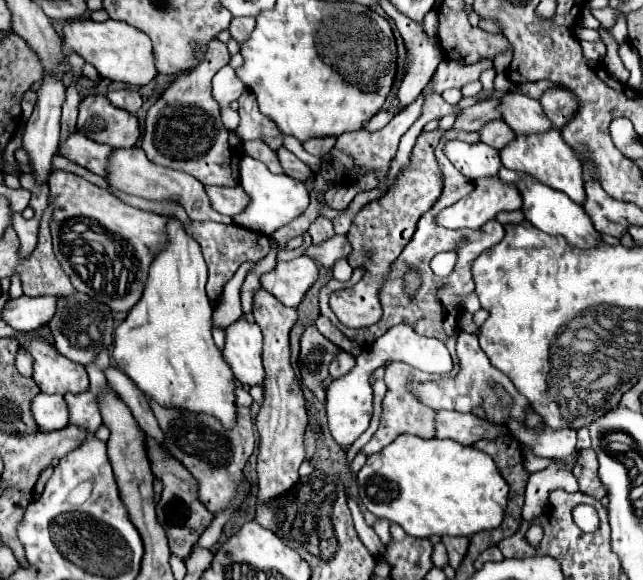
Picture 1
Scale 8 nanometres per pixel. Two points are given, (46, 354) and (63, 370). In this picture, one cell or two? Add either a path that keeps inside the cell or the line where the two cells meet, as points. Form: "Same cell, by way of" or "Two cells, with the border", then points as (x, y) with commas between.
Same cell, by way of (50, 368)

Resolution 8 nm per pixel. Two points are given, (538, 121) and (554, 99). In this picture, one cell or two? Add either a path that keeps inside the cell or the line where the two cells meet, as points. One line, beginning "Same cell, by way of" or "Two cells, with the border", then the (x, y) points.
Two cells, with the border (539, 100), (546, 115), (550, 118), (556, 129)

